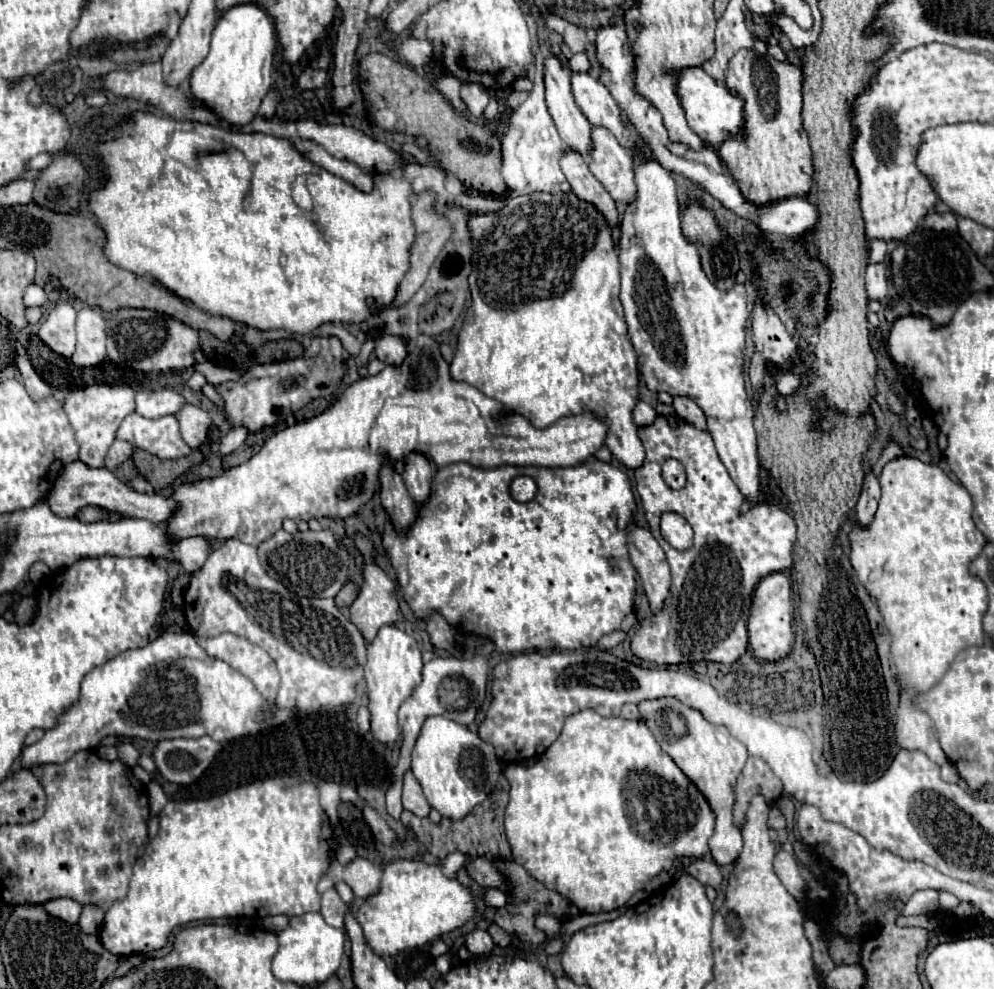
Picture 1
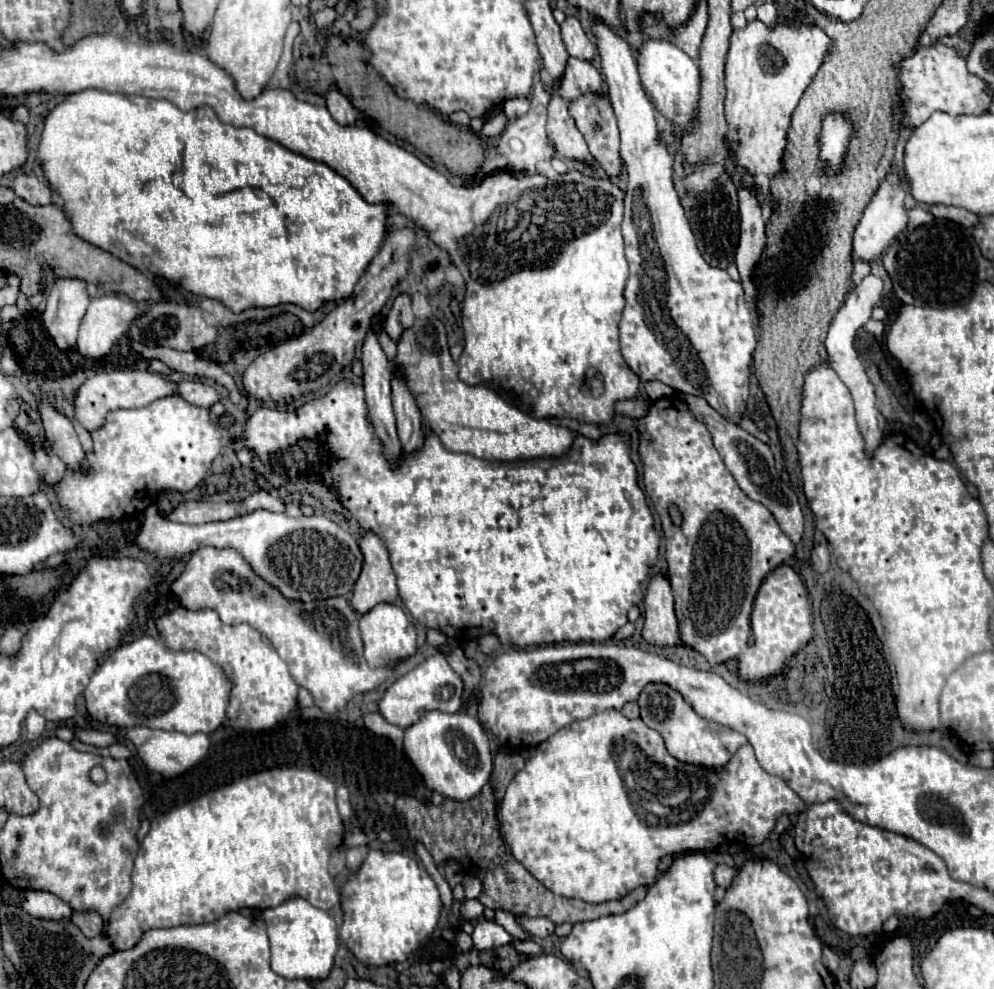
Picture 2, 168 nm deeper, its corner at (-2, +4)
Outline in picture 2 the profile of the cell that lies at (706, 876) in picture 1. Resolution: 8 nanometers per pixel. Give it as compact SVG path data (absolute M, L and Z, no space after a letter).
M717 864L715 872L713 872L713 878L715 878L717 886L721 886L721 888L727 888L731 884L733 876L735 876L735 868L731 868L727 864Z

